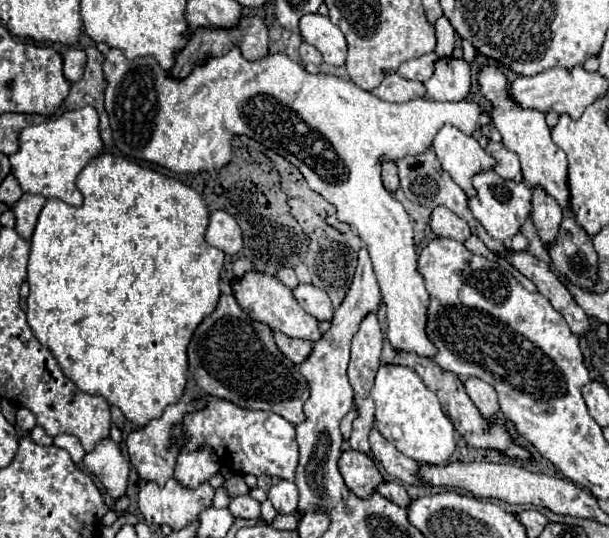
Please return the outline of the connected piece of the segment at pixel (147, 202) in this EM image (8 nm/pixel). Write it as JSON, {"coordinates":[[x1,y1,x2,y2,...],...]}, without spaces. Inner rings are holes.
{"coordinates":[[99,154,95,156,77,176,77,188,83,194,83,206,75,208,65,204,59,198,49,198,39,214,35,232,31,236,31,252,29,252,29,268,27,268,27,282,31,286,27,296,27,320,31,330,35,332,37,340,53,352,57,364,61,366,63,374,75,382,83,392,99,394,109,404,121,408,121,412,135,424,145,426,149,420,163,416,163,410,169,404,181,400,183,388,187,384,187,344,199,326,199,322,215,310,219,302,219,276,223,268,225,254,205,242,205,230,209,224,209,210,205,200,183,182,169,178,153,168,139,166,137,162,113,156,113,154]]}

